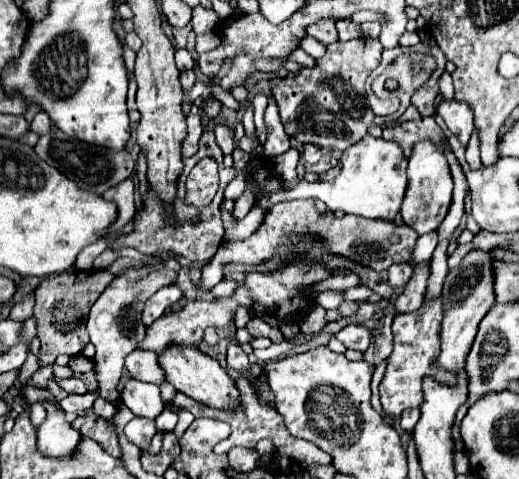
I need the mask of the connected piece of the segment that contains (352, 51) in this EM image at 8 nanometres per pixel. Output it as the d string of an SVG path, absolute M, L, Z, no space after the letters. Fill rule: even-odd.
M362 37L352 41L336 41L328 45L322 59L316 61L314 69L302 69L300 73L290 73L286 79L274 79L274 99L280 107L280 119L290 137L302 143L314 143L324 151L344 151L366 135L370 125L386 125L396 121L404 113L404 105L390 117L378 117L372 113L364 81L380 63L382 45L378 39Z

